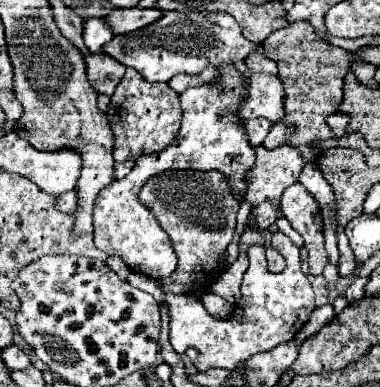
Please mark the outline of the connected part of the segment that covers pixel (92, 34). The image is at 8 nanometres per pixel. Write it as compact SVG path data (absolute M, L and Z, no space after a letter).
M87 19L83 25L83 39L91 53L99 53L103 51L103 45L113 39L113 31L105 19Z

